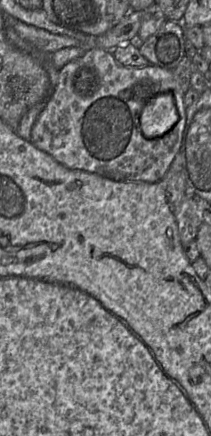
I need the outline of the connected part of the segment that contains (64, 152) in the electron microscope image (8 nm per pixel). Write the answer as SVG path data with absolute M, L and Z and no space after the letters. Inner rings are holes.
M90 49L59 70L57 85L32 127L30 140L38 149L71 169L101 175L116 181L159 182L167 173L181 147L186 124L183 92L174 79L173 71L152 64L145 67L125 67L115 60L111 51ZM161 93L171 94L179 118L163 136L148 139L140 130L139 116L144 106Z

